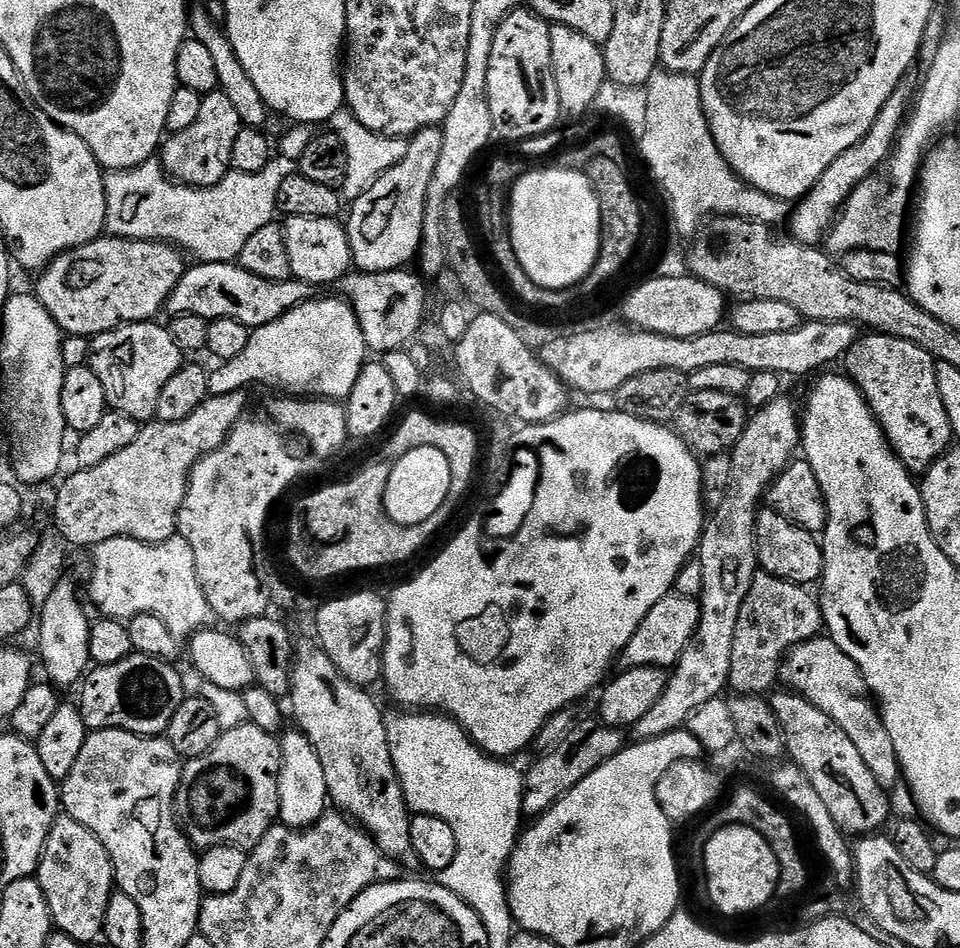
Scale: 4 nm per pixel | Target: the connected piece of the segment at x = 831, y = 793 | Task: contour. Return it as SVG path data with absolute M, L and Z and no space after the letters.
M791 690L780 691L771 693L770 703L782 726L784 746L791 763L797 764L806 778L810 778L810 786L814 786L826 810L830 810L830 818L834 818L845 834L852 838L863 838L879 833L883 829L880 827L889 823L890 796L878 786L878 782L874 782L874 774L870 774L866 762L862 762L858 746L854 746L854 742L842 734L840 727L804 696Z

